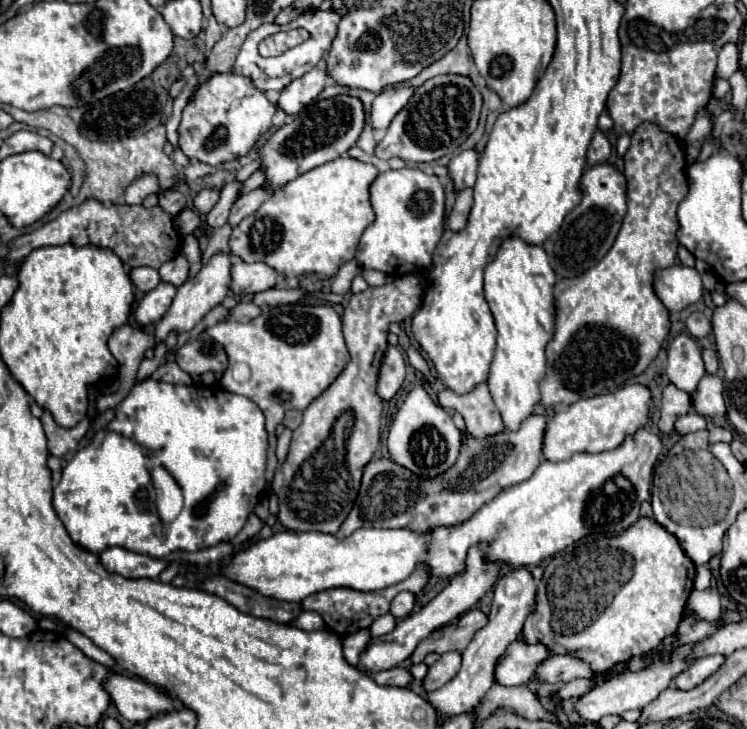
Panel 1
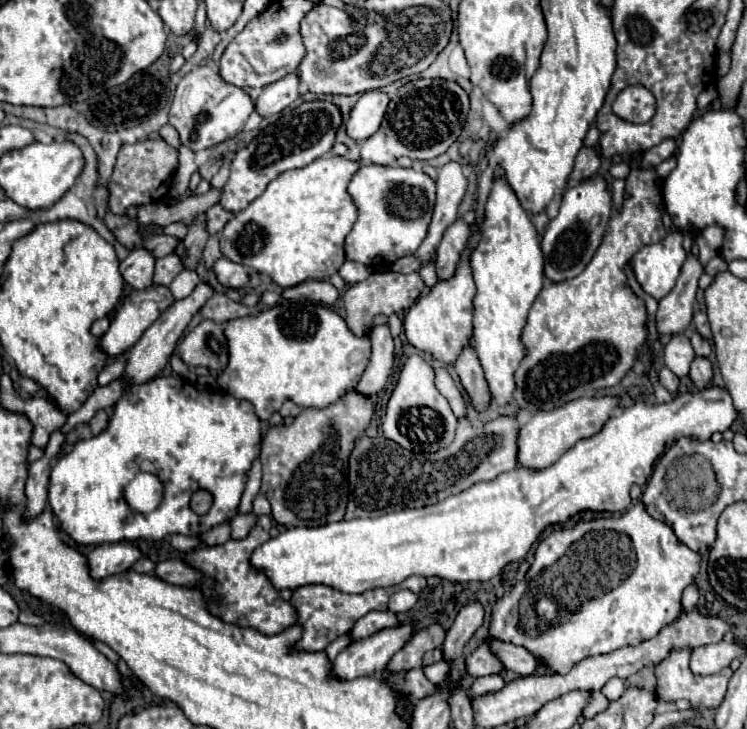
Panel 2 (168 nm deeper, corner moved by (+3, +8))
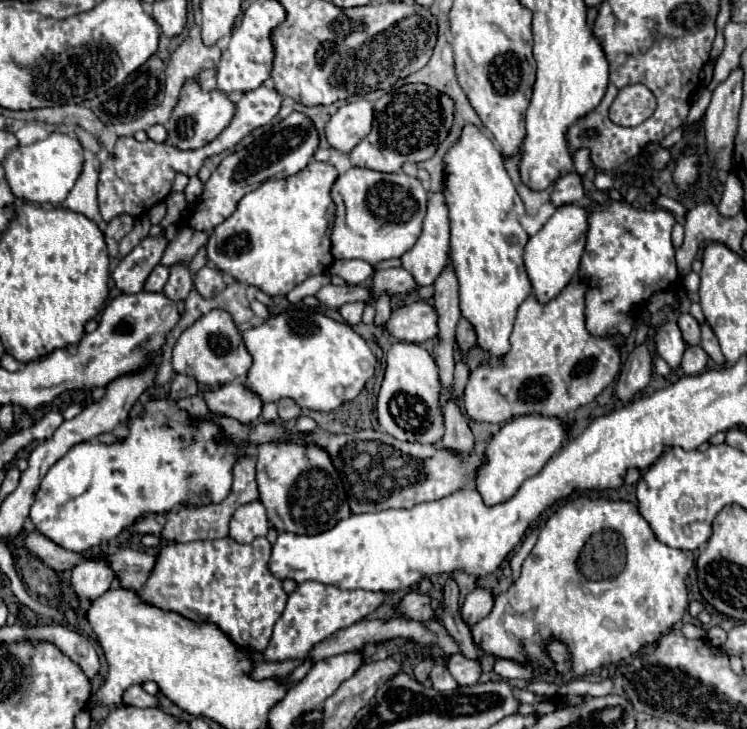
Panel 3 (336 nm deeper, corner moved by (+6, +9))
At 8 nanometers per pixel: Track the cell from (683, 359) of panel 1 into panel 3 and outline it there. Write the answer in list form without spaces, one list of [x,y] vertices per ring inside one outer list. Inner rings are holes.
[[[664,322],[656,326],[654,334],[654,344],[656,344],[656,354],[668,362],[670,368],[678,368],[682,354],[686,350],[686,342],[682,340],[680,328],[676,322]]]

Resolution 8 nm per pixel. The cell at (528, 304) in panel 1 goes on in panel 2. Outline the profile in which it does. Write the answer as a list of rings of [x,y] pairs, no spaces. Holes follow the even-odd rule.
[[[497,173],[485,205],[481,241],[471,255],[471,267],[477,285],[477,295],[473,299],[473,347],[485,371],[493,399],[501,407],[513,403],[515,371],[527,355],[527,347],[521,343],[521,333],[527,325],[529,309],[543,287],[543,261],[545,257],[539,245],[539,235],[531,219],[519,205],[513,189],[503,179],[503,173]]]

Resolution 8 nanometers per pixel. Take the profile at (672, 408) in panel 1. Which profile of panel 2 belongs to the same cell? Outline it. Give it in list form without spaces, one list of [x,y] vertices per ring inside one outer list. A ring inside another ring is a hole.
[[[663,367],[663,369],[659,371],[659,383],[661,383],[671,395],[675,395],[675,393],[679,391],[679,379],[677,379],[677,375],[673,375],[667,367]]]

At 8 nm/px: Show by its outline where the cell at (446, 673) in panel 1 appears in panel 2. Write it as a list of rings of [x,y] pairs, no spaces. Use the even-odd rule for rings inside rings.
[[[479,603],[465,605],[457,613],[451,629],[447,631],[447,637],[445,637],[445,643],[443,643],[443,661],[451,663],[457,657],[461,657],[463,647],[473,637],[473,633],[481,627],[481,623],[483,623],[483,607]]]

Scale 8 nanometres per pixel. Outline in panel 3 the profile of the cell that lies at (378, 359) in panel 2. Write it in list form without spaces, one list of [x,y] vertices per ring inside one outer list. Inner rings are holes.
[[[380,294],[374,302],[376,306],[376,318],[374,318],[374,324],[376,326],[384,326],[384,322],[390,318],[390,296],[388,294]]]

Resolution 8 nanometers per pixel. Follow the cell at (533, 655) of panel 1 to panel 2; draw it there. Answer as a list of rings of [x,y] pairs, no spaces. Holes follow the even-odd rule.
[[[491,637],[487,639],[487,643],[483,643],[469,659],[467,659],[467,673],[475,679],[475,677],[485,677],[485,675],[495,675],[501,673],[505,669],[505,665],[501,663],[501,659],[497,659],[497,655],[491,649]]]

